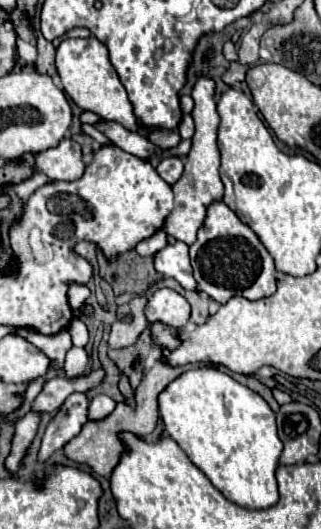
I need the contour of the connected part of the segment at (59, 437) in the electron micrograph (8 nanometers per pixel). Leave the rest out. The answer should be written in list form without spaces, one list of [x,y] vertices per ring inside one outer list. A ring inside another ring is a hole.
[[[73,393],[65,399],[59,413],[47,425],[43,445],[39,451],[39,463],[45,463],[53,451],[61,449],[75,435],[79,435],[83,423],[87,423],[87,407],[89,401],[83,393]]]

